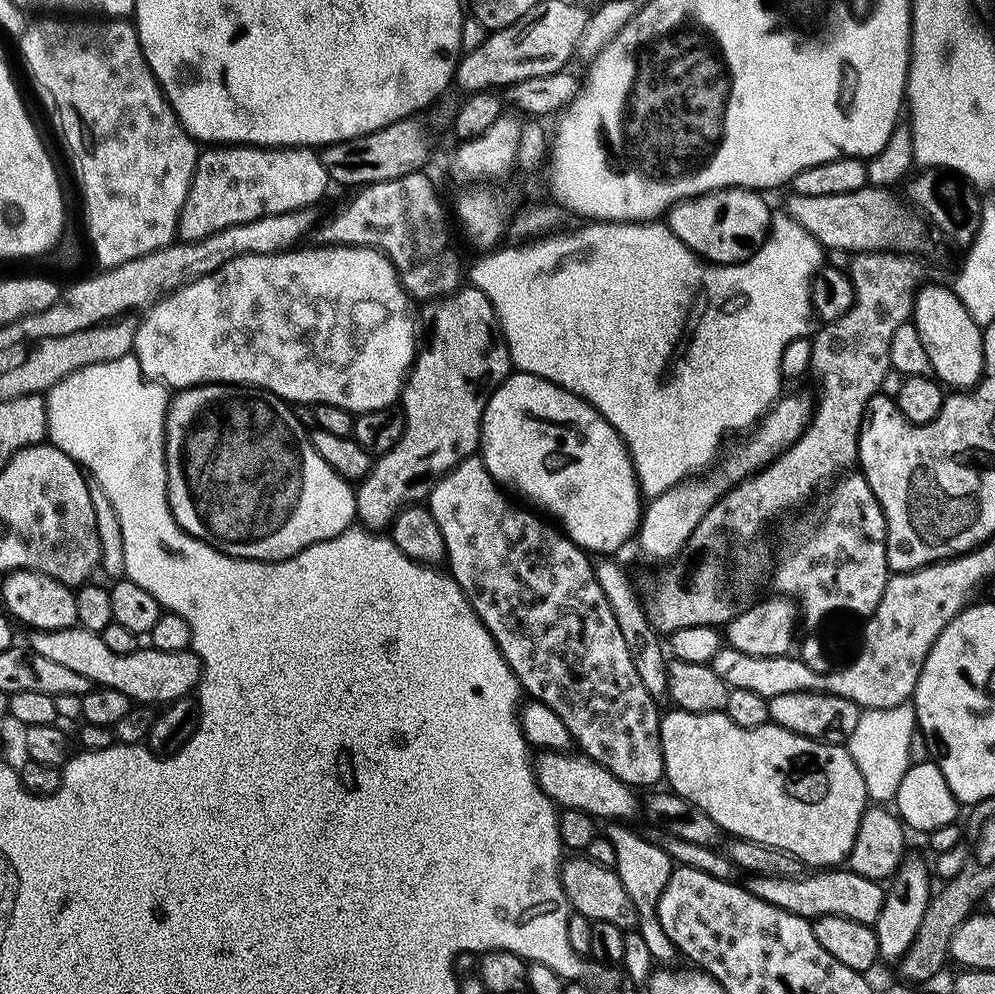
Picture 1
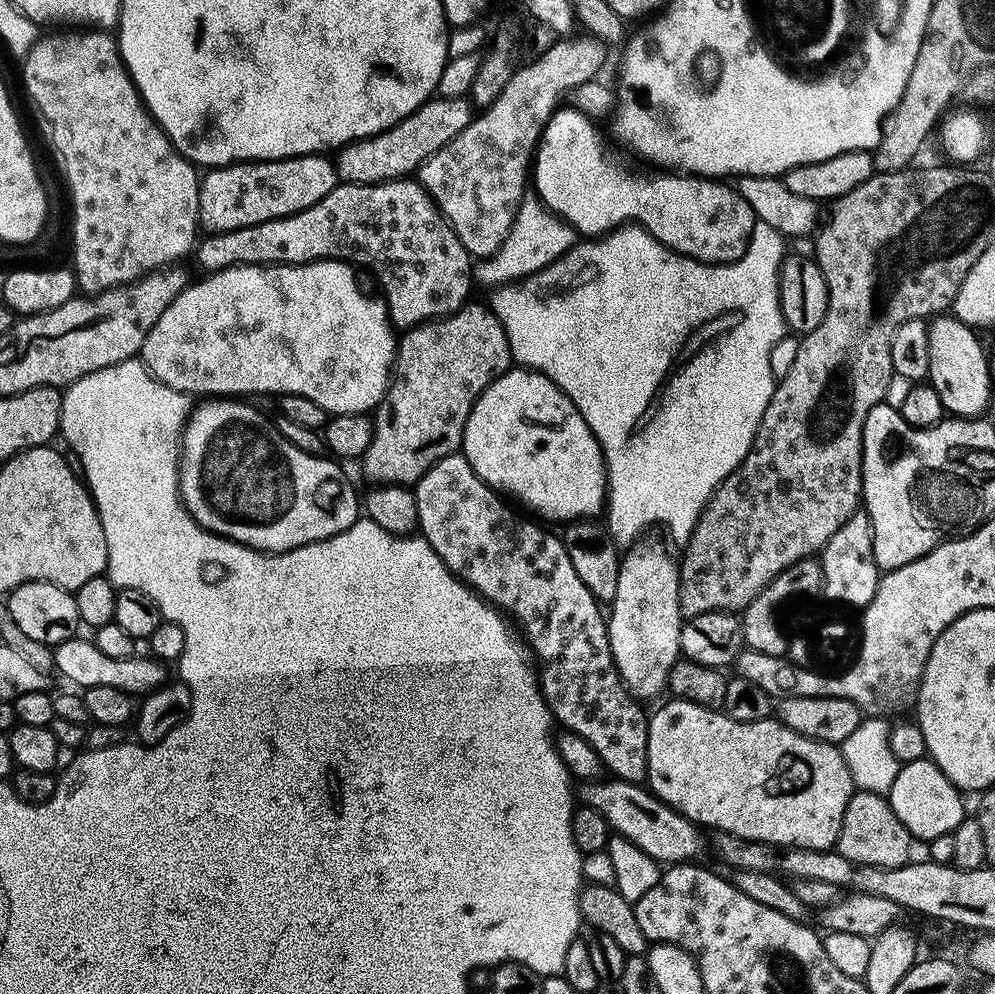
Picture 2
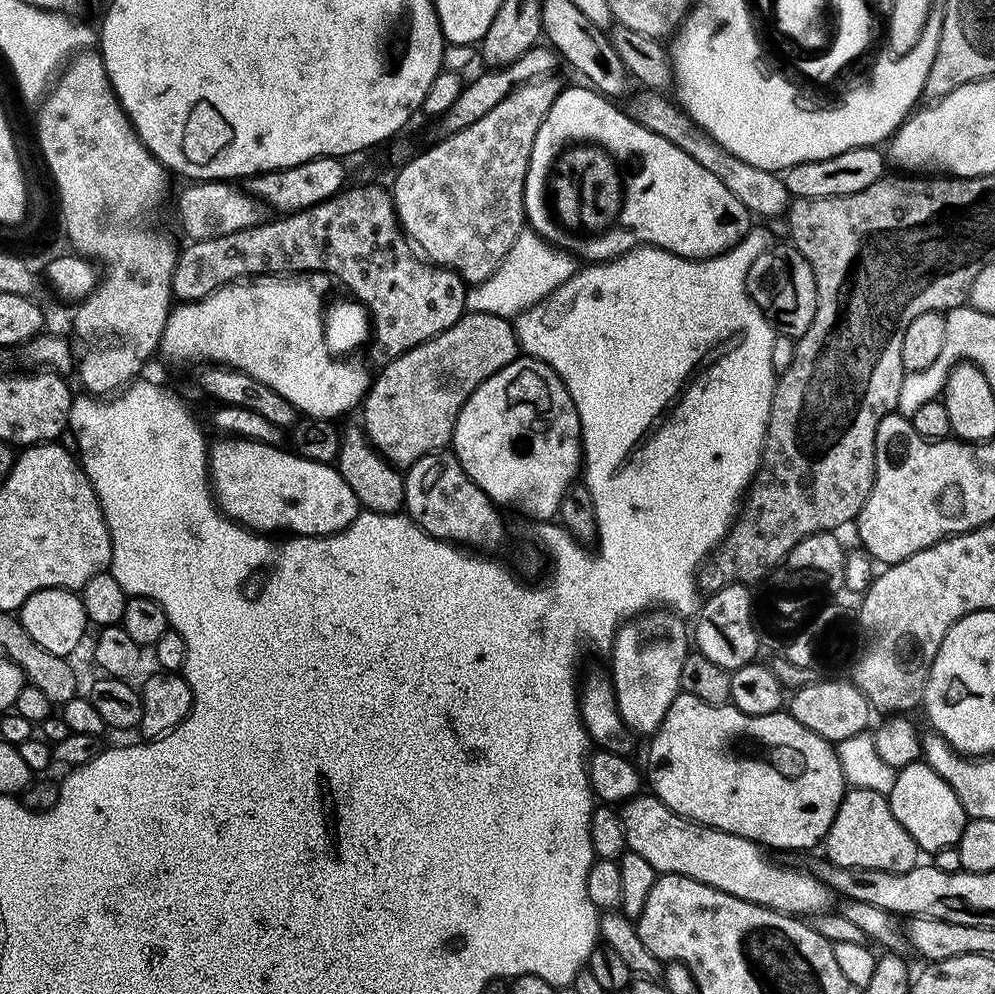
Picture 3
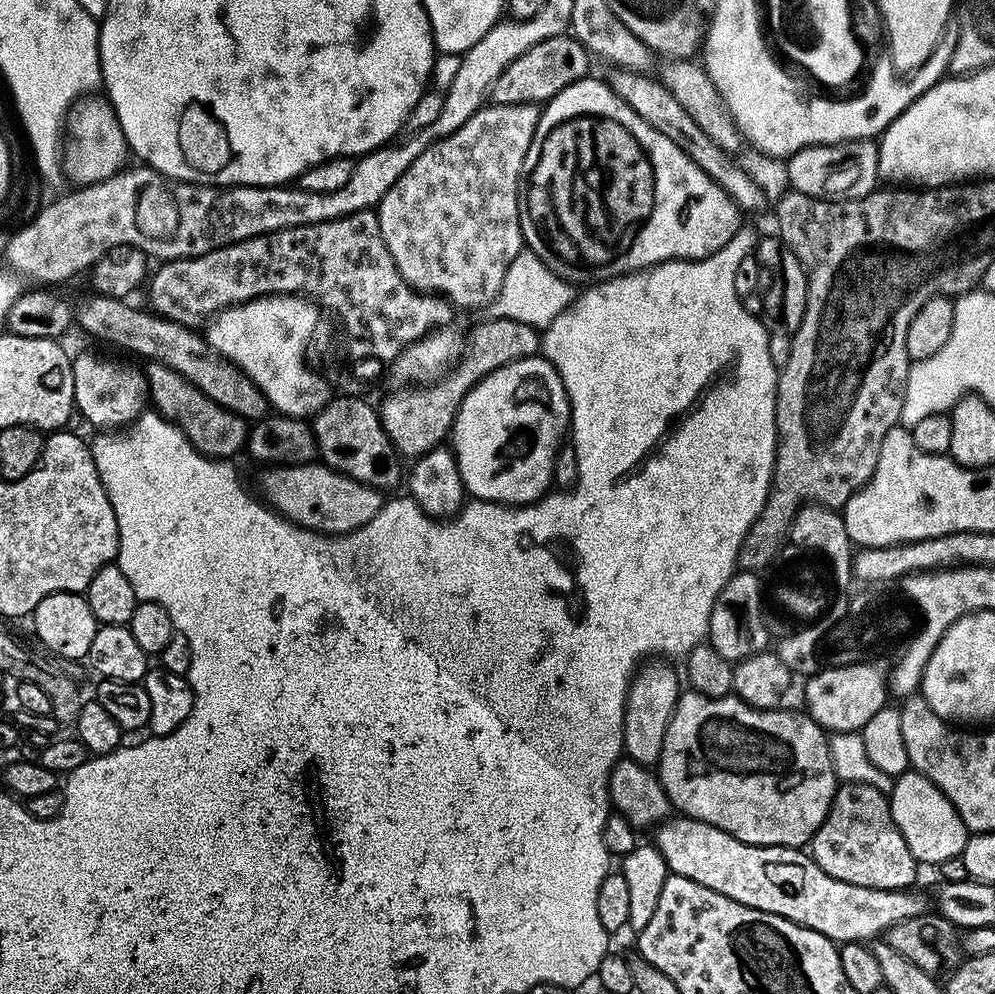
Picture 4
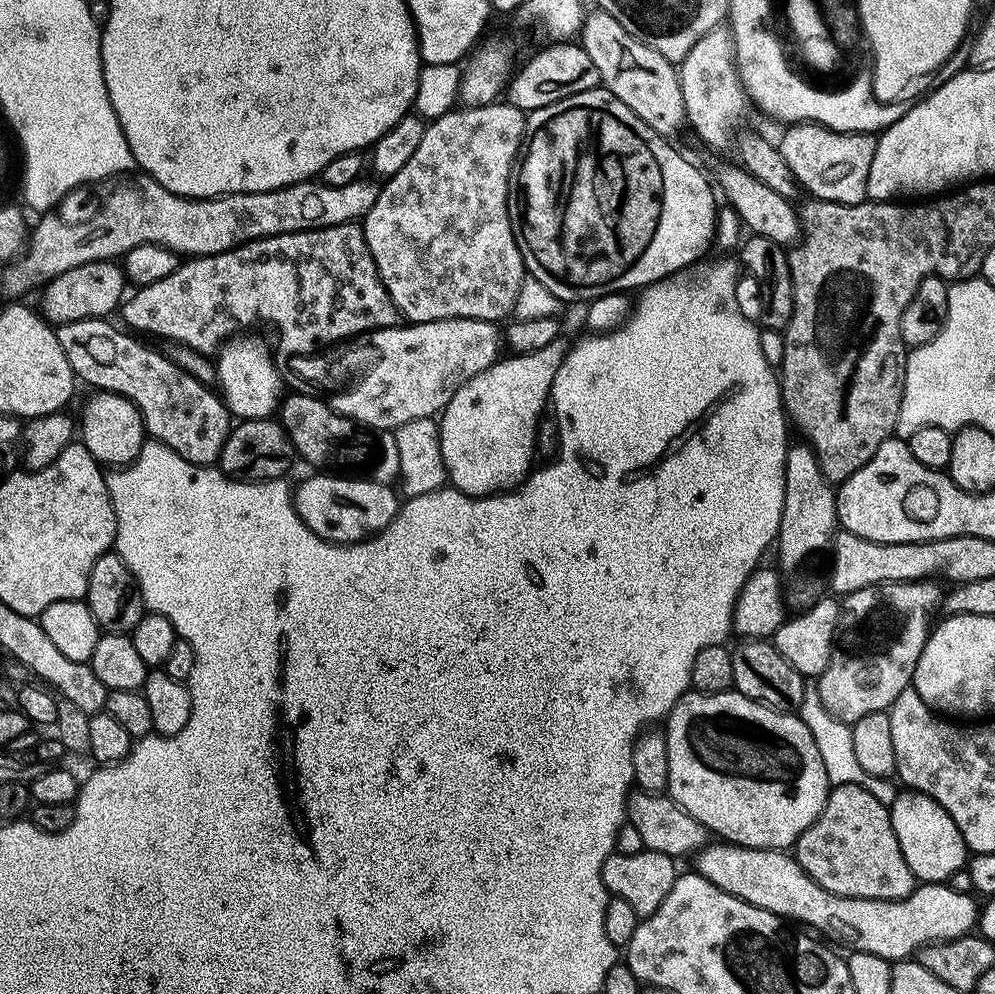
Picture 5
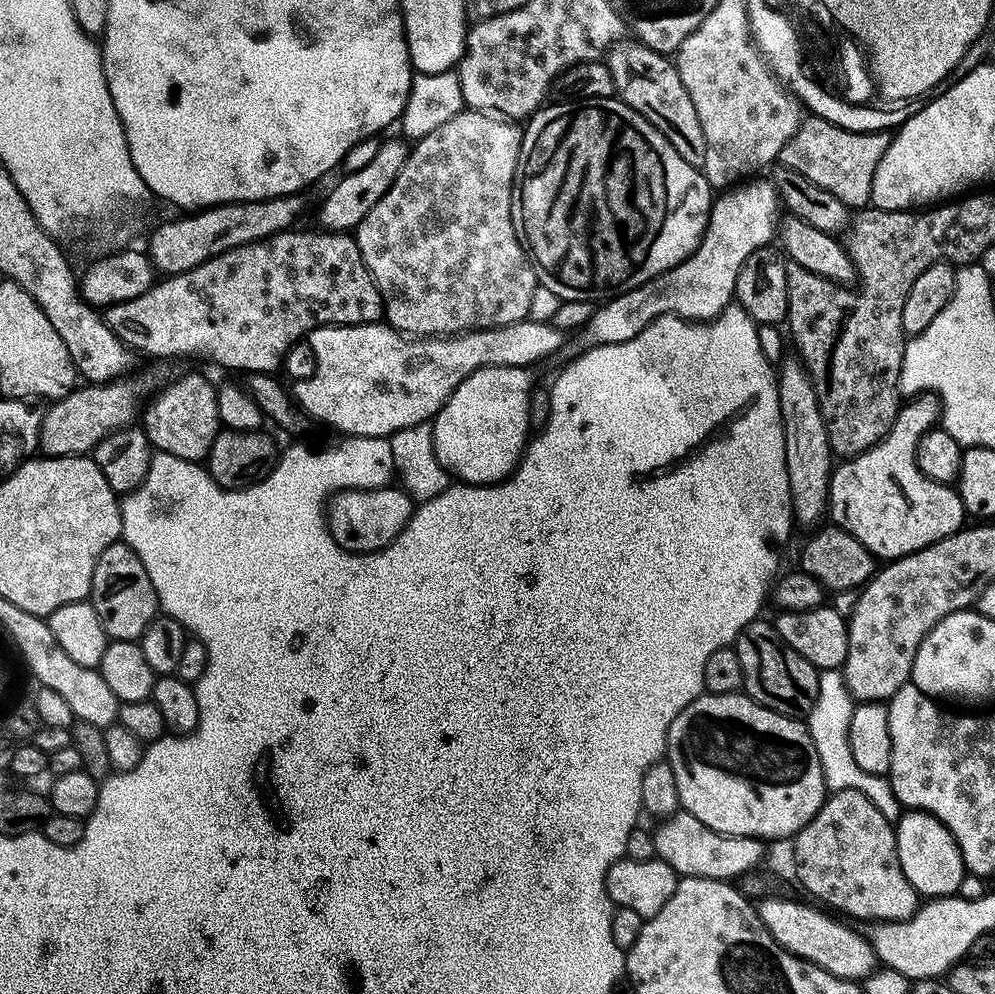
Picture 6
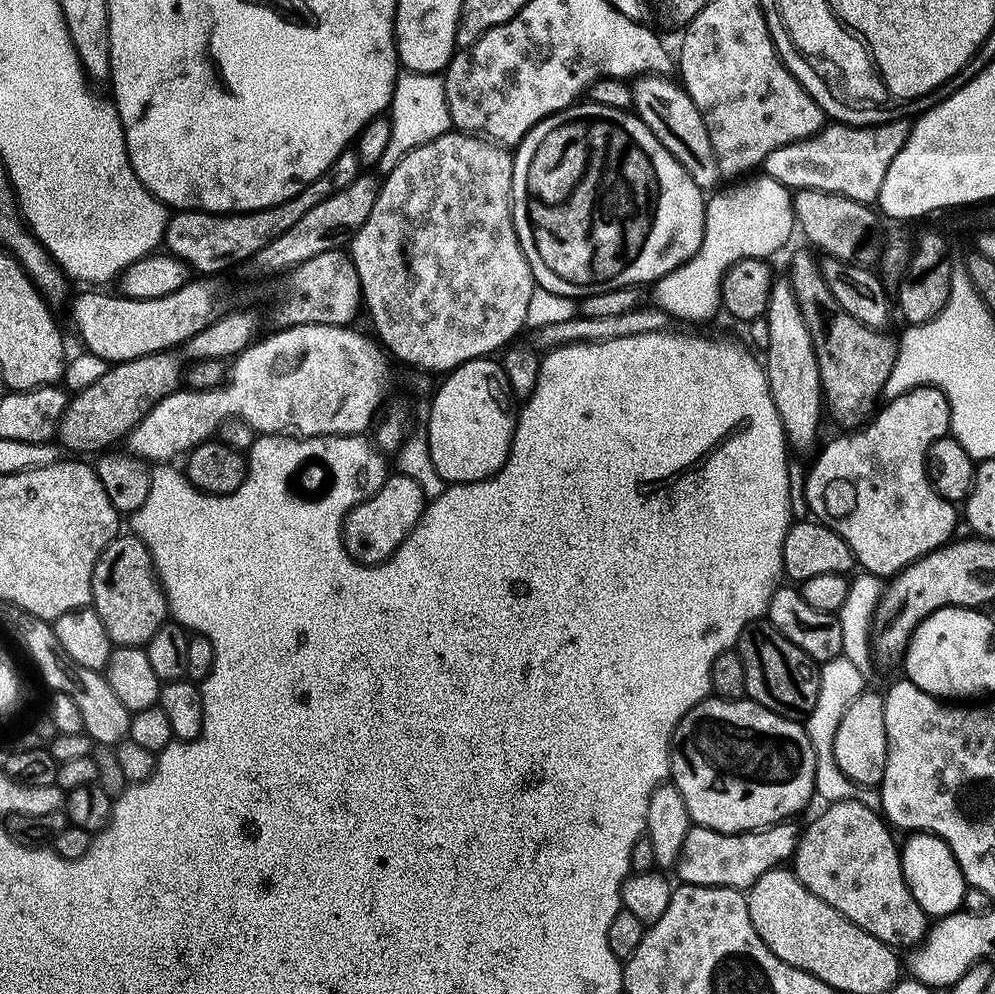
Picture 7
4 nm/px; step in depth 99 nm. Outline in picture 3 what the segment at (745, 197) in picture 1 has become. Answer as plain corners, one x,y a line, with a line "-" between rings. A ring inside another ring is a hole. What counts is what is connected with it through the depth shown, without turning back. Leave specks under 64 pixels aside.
565,87
558,93
554,106
550,106
550,114
546,114
546,118
534,138
534,150
530,150
530,166
526,170
526,182
524,183
524,214
527,227
538,233
548,243
572,253
584,262
613,260
616,256
625,256
631,248
641,246
665,248
667,252
672,252
676,256
685,256
687,260
709,260
712,256
721,256
723,252
728,252
748,233
750,213
746,206
714,174
710,174
705,167
700,166
673,142
652,133
646,126
632,120
623,107
615,108
612,105
615,103
609,97
601,96
591,87
583,87

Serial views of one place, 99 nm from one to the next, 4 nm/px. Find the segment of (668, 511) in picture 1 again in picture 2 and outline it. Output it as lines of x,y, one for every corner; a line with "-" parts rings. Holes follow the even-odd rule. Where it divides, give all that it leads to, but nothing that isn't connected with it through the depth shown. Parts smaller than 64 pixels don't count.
641,537
621,557
618,586
608,614
608,636
616,668
635,699
647,702
669,687
671,671
683,651
684,615
681,610
680,564
660,540

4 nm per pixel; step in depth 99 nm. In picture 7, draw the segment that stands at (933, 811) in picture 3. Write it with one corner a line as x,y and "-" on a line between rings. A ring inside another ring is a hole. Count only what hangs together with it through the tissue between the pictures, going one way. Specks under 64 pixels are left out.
918,832
909,837
900,848
900,865
910,894
914,894
914,902
922,906
924,915
929,918
939,918
961,911
966,885
962,870
948,843
930,832

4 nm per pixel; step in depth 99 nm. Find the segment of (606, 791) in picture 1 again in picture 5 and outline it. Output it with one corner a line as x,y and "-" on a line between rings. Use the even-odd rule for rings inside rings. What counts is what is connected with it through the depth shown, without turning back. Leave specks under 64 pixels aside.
712,842
695,853
695,860
695,871
699,872
702,878
714,882
714,886
718,886
726,894
734,894
734,898
742,898
762,910
770,910
785,921
797,920
808,928
817,928
822,935
829,936
824,937
829,941
841,940
846,946
845,949
878,954
878,958
886,958
889,962
915,957
928,945
956,940
971,933
978,924
978,904
975,904
975,899
966,894
958,894
958,890
948,887
947,883
921,883
905,900
871,900
839,896
830,894
830,890
822,890
822,886
818,886
818,882
814,882
814,878
810,878
810,874
802,870
795,855
784,850
743,848
727,842

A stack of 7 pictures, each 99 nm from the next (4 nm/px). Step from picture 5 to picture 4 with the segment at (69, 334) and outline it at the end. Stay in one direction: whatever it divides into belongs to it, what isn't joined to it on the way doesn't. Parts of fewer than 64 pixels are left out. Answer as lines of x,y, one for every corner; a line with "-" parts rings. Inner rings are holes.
149,363
146,368
150,404
164,419
175,428
180,428
184,437
204,456
213,458
232,458
236,451
243,449
248,442
249,421
238,414
218,406
198,386
194,386
182,374
161,364

